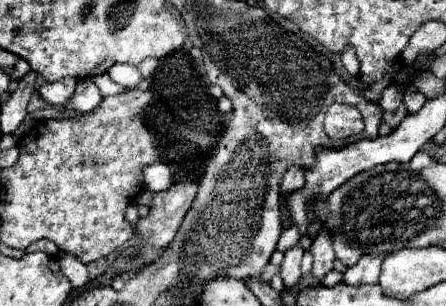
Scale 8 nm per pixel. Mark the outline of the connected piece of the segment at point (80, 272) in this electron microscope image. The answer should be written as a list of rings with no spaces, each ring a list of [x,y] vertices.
[[[59,253],[59,263],[61,263],[63,275],[67,275],[67,279],[71,281],[71,285],[75,289],[85,287],[85,283],[89,281],[87,267],[79,259],[75,259],[73,255],[67,255],[67,253]]]

